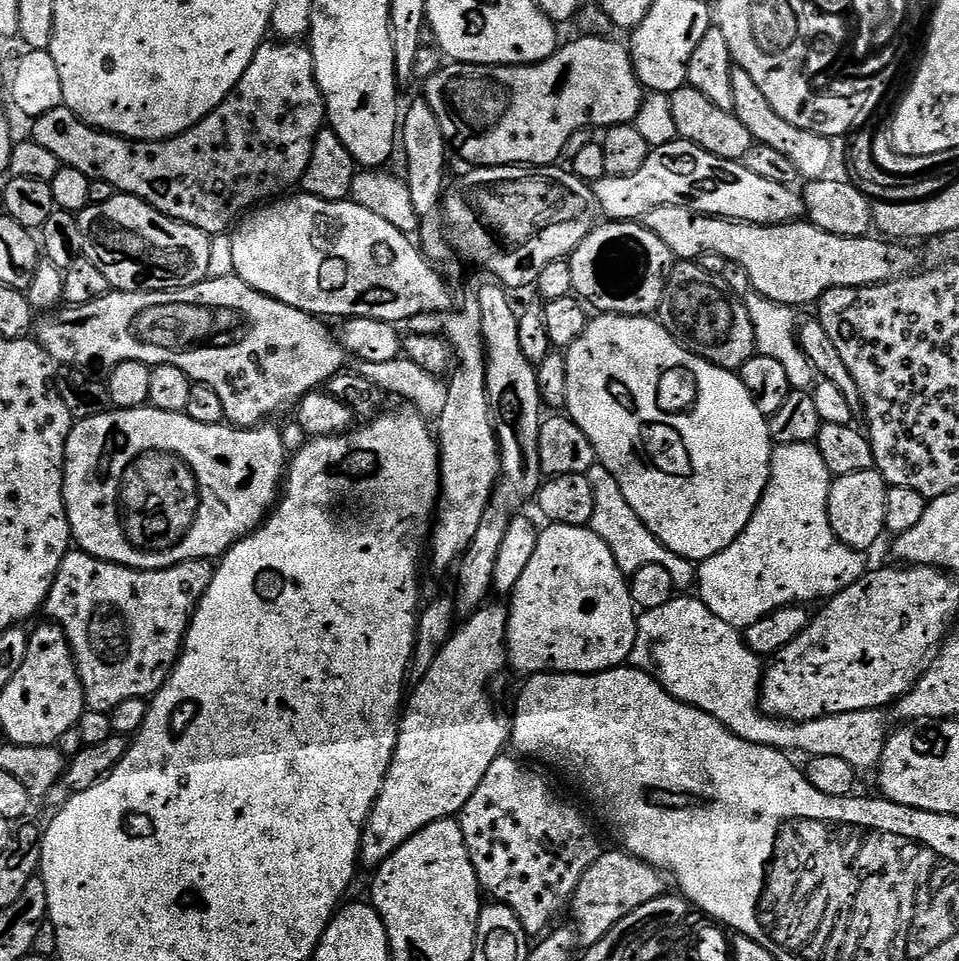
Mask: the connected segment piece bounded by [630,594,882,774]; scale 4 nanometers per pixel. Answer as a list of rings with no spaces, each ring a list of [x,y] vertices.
[[[692,594],[677,595],[670,602],[666,602],[666,606],[658,606],[654,610],[644,612],[637,619],[634,650],[630,657],[631,667],[657,680],[681,704],[689,704],[712,716],[733,735],[750,744],[783,750],[789,754],[805,752],[805,757],[808,758],[813,756],[842,758],[860,774],[868,771],[871,773],[879,765],[882,751],[879,711],[847,712],[803,722],[785,722],[765,716],[760,711],[761,657],[755,656],[749,650],[748,645],[744,643],[741,629],[722,622],[722,618],[718,618],[718,614],[710,611],[695,595],[688,595]]]

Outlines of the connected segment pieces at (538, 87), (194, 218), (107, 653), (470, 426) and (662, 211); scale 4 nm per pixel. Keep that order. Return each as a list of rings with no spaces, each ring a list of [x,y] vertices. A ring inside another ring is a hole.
[[[581,35],[580,40],[572,40],[568,45],[557,47],[556,53],[550,58],[546,58],[541,64],[518,64],[515,66],[497,66],[494,64],[458,64],[449,63],[441,66],[433,76],[423,81],[423,99],[427,101],[434,117],[437,118],[438,126],[447,143],[468,163],[468,166],[487,166],[490,168],[503,168],[505,166],[552,166],[564,152],[564,147],[572,140],[575,132],[580,132],[583,128],[588,128],[593,124],[599,130],[615,128],[617,124],[631,124],[635,121],[640,107],[644,104],[646,95],[645,89],[641,88],[640,81],[636,79],[636,71],[632,65],[632,54],[627,47],[624,48],[616,41],[616,38],[607,36],[586,36]]]
[[[265,42],[254,54],[250,66],[246,66],[246,74],[234,86],[234,90],[223,100],[206,119],[200,120],[192,128],[187,128],[181,136],[171,136],[169,140],[158,140],[155,142],[141,142],[139,140],[125,140],[123,136],[113,136],[111,132],[102,132],[84,123],[77,118],[69,108],[63,106],[50,110],[46,114],[35,117],[36,124],[30,132],[31,139],[35,140],[38,146],[54,154],[54,158],[60,160],[65,168],[73,168],[82,174],[86,174],[89,180],[105,180],[117,193],[126,196],[137,196],[140,200],[146,201],[154,206],[162,214],[166,214],[172,220],[180,220],[183,224],[194,226],[198,230],[208,233],[214,237],[227,233],[237,223],[238,218],[243,217],[249,210],[287,193],[289,190],[301,183],[304,179],[304,171],[310,162],[312,147],[316,136],[322,131],[326,124],[326,113],[324,110],[324,98],[320,95],[320,88],[316,85],[316,75],[312,69],[312,54],[307,47],[303,48],[300,42]]]
[[[70,550],[62,558],[48,596],[42,607],[43,615],[64,632],[84,688],[84,703],[91,711],[111,713],[122,702],[151,698],[168,681],[168,676],[180,658],[184,636],[202,594],[212,581],[212,560],[187,560],[169,568],[143,572],[99,560],[88,552]]]
[[[475,310],[455,312],[445,316],[421,314],[410,321],[412,332],[428,332],[444,324],[444,332],[460,363],[452,381],[447,381],[442,396],[444,405],[440,408],[440,432],[438,428],[440,498],[434,516],[436,533],[432,536],[432,564],[440,572],[448,567],[451,569],[470,546],[474,534],[478,534],[478,522],[482,522],[482,514],[486,514],[493,503],[492,490],[501,475],[494,417],[488,406],[488,391],[484,382],[480,313]]]
[[[658,206],[654,210],[650,210],[650,214],[646,214],[642,221],[646,230],[650,230],[650,234],[658,234],[658,238],[662,238],[662,242],[666,242],[666,246],[673,254],[673,257],[680,262],[696,262],[700,257],[706,254],[718,254],[727,260],[730,264],[742,266],[742,270],[746,270],[746,274],[752,283],[751,291],[758,296],[765,296],[779,304],[791,304],[793,306],[801,306],[800,304],[815,305],[822,294],[826,294],[835,288],[869,288],[875,284],[889,284],[892,280],[903,280],[904,277],[913,275],[917,271],[916,256],[911,252],[911,247],[905,246],[900,242],[889,242],[884,238],[875,238],[871,235],[859,236],[858,238],[850,238],[847,240],[845,236],[838,234],[830,234],[826,230],[822,230],[818,226],[807,222],[793,222],[791,224],[741,224],[739,220],[721,220],[719,216],[700,216],[697,212],[692,212],[688,208],[679,208],[678,206]]]

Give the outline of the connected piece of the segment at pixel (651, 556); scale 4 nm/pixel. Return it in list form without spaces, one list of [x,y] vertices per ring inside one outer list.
[[[598,462],[588,472],[587,477],[590,490],[594,492],[594,514],[590,527],[594,534],[598,534],[598,538],[602,538],[602,542],[606,542],[606,546],[610,546],[610,554],[614,554],[618,570],[622,570],[625,577],[631,578],[635,572],[642,570],[642,566],[664,566],[670,572],[673,589],[691,589],[696,582],[696,568],[693,561],[683,560],[681,556],[673,554],[644,525],[642,518],[638,518],[638,514],[630,510],[630,502],[626,502],[614,474],[610,474],[610,470],[606,470],[606,466]]]

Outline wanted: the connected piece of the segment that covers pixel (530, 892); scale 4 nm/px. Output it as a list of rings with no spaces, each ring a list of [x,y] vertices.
[[[502,754],[490,766],[490,770],[486,770],[486,774],[482,778],[482,782],[478,782],[478,790],[474,790],[474,794],[470,794],[470,798],[466,802],[466,806],[458,814],[458,823],[462,834],[466,838],[466,850],[470,854],[470,862],[474,862],[474,874],[478,874],[478,882],[481,889],[485,893],[492,892],[491,899],[497,904],[504,904],[518,916],[518,922],[522,922],[522,926],[528,932],[529,937],[536,938],[541,934],[549,931],[552,919],[559,914],[560,911],[567,909],[570,904],[569,898],[574,894],[574,890],[578,886],[578,882],[582,882],[582,874],[586,874],[586,870],[590,870],[590,866],[594,866],[596,859],[600,857],[602,845],[596,841],[596,836],[592,833],[590,825],[584,821],[584,816],[572,804],[567,804],[564,800],[559,800],[552,793],[552,788],[539,776],[536,772],[531,772],[528,768],[523,768],[519,764],[519,759],[511,760],[508,754]]]

